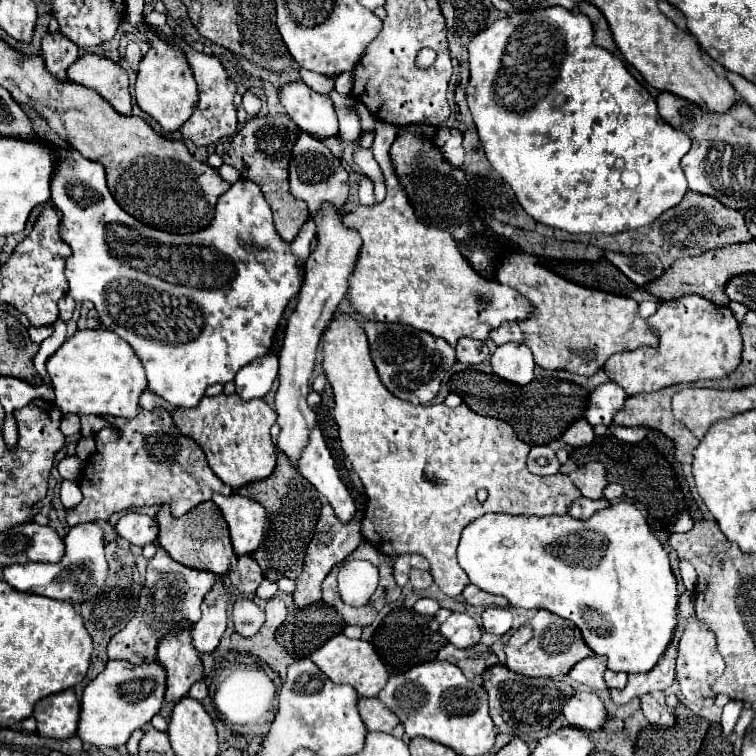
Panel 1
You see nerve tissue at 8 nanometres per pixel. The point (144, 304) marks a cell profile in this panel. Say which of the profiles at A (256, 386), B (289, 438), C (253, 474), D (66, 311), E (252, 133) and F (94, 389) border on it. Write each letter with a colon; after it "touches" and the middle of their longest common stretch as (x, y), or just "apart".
A: touches (249, 363)
B: touches (303, 274)
C: touches (193, 406)
D: touches (72, 298)
E: touches (272, 211)
F: touches (133, 351)

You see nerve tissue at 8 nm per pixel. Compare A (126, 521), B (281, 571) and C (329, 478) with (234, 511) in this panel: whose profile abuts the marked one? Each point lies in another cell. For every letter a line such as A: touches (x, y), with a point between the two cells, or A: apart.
A: apart
B: touches (265, 516)
C: apart

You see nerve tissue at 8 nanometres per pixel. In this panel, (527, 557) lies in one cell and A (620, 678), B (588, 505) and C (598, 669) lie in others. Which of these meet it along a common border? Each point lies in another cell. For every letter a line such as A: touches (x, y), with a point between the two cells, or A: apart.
A: touches (617, 671)
B: touches (591, 516)
C: touches (605, 657)

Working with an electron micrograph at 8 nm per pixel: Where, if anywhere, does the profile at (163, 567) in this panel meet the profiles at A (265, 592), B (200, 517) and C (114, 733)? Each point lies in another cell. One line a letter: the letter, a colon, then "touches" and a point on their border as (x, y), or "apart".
A: apart
B: touches (183, 563)
C: touches (132, 661)

